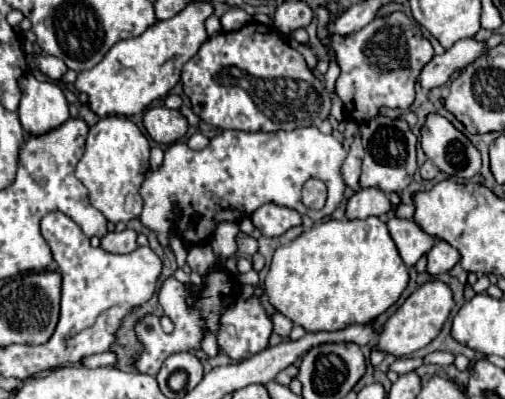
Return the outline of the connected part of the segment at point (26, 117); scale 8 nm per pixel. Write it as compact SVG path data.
M25 73L19 87L21 105L17 115L27 133L41 135L69 119L69 103L53 81L39 81L33 73Z

